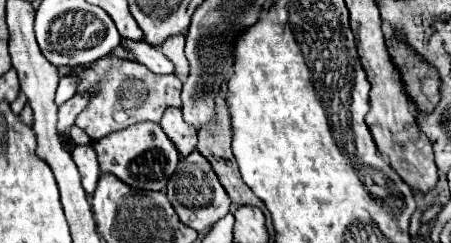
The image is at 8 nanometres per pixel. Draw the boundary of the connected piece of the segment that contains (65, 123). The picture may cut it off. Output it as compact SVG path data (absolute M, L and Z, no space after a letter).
M90 89L90 91L88 91L88 95L84 95L84 97L74 95L74 97L72 97L72 99L68 99L64 105L60 105L60 119L58 119L58 125L56 125L56 129L58 129L58 135L60 135L60 137L66 133L66 129L70 129L70 127L74 125L76 115L86 107L88 97L90 97L92 93L94 93L94 89Z

